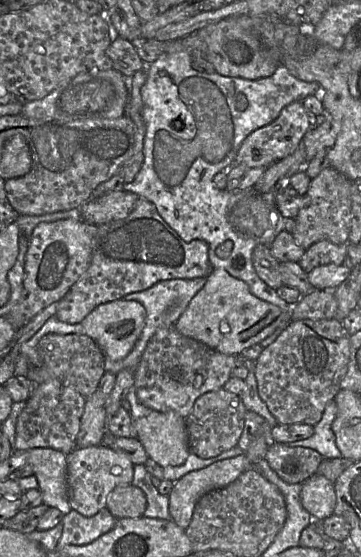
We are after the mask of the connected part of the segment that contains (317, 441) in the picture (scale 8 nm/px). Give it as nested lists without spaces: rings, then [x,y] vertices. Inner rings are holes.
[[[333,399],[327,403],[321,420],[314,426],[314,433],[311,437],[287,444],[292,447],[299,446],[316,450],[323,458],[340,458],[342,455],[336,446],[336,437],[332,431],[336,413],[337,405]]]

